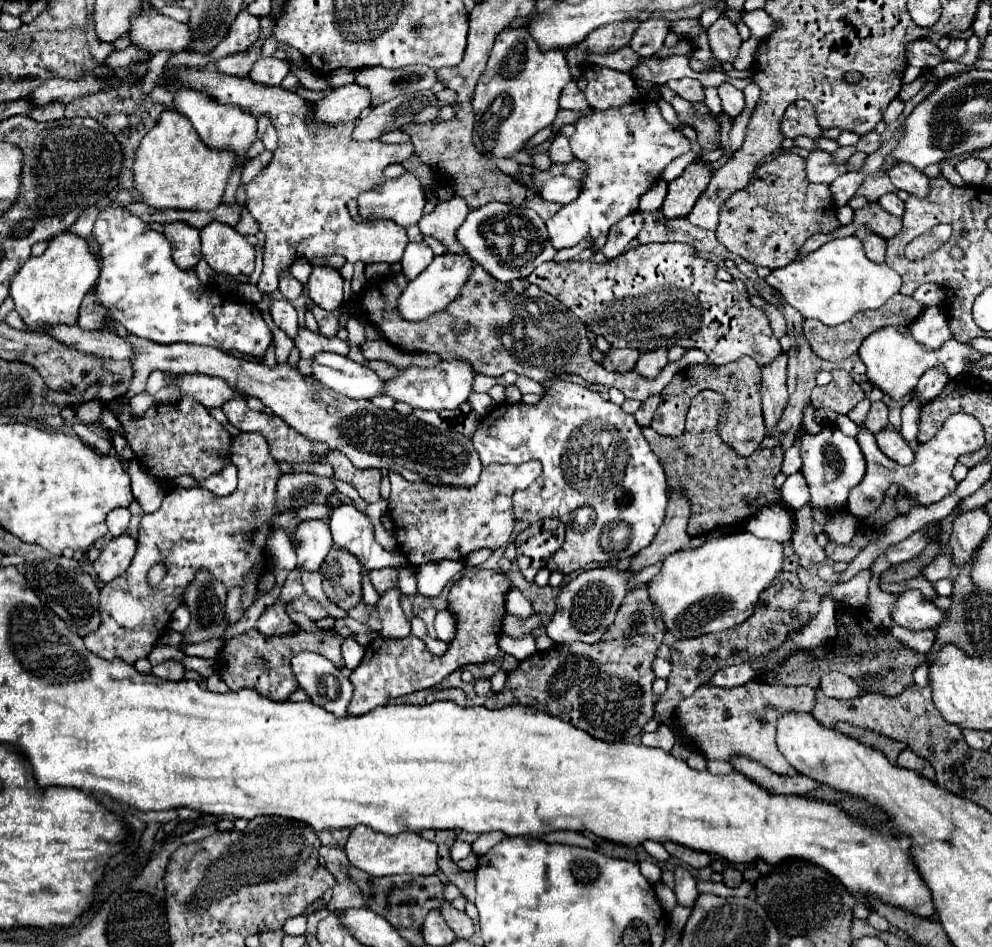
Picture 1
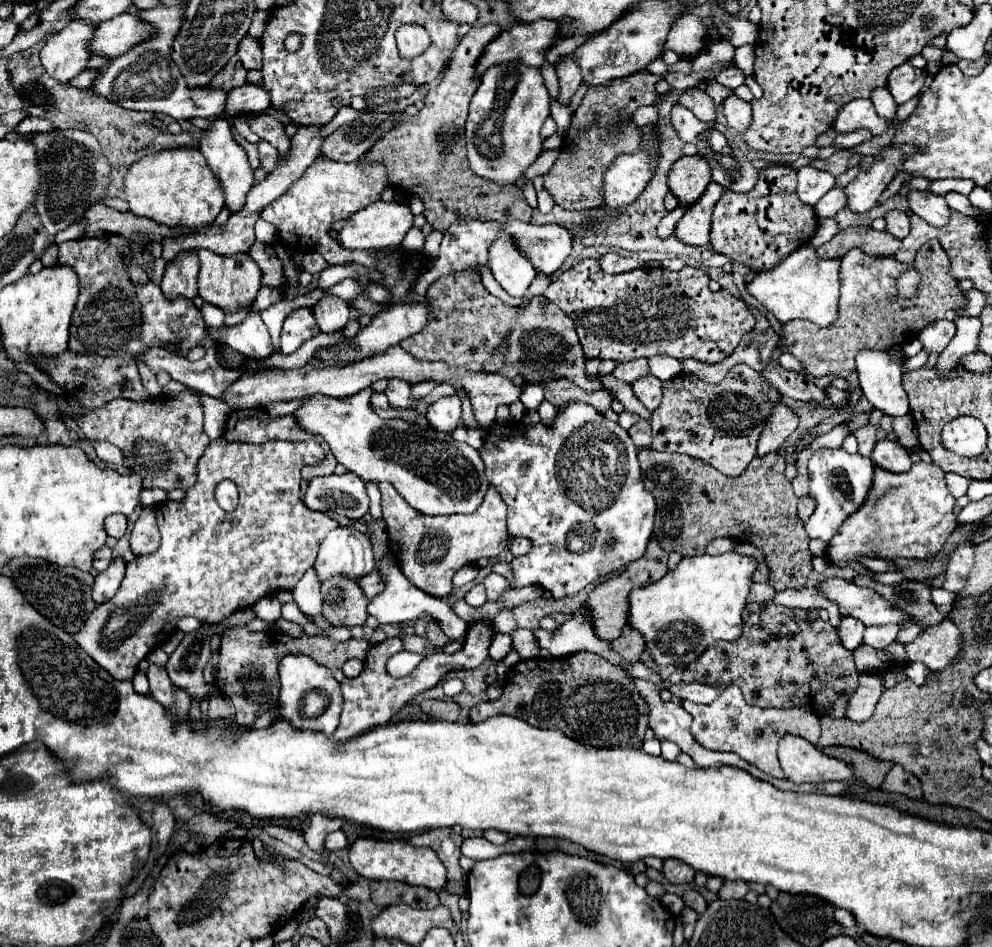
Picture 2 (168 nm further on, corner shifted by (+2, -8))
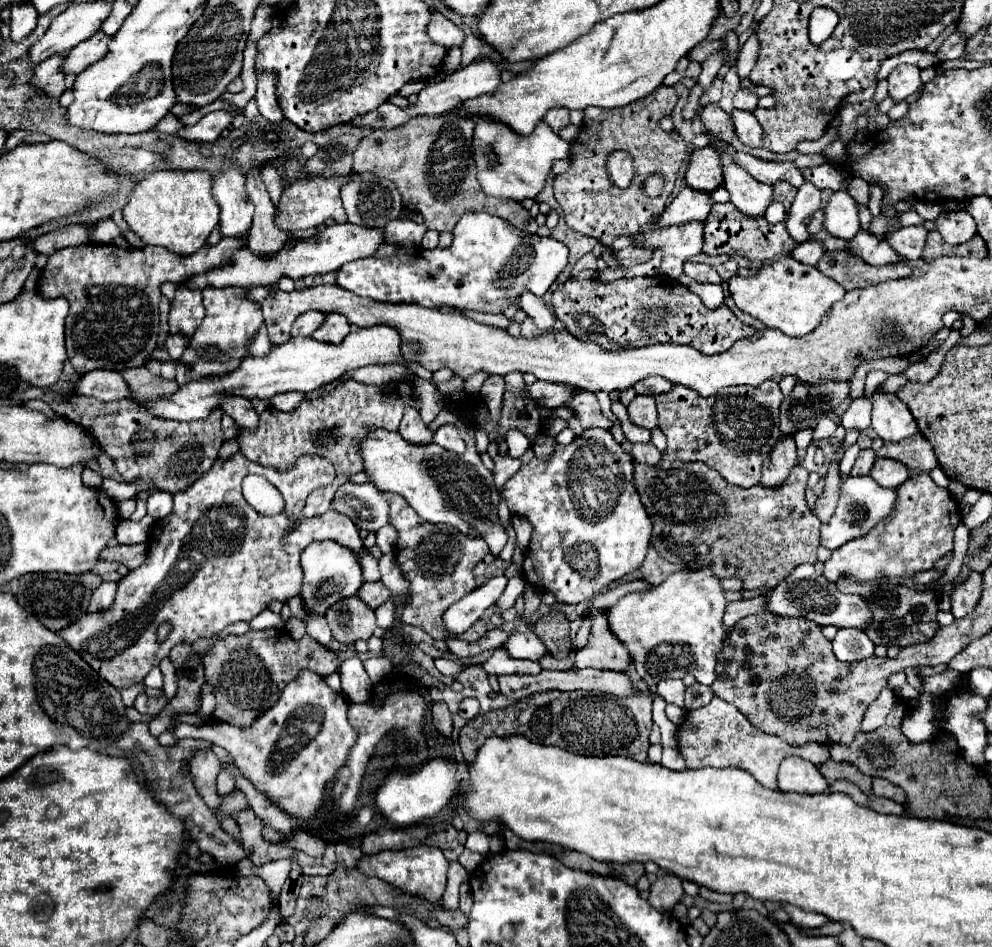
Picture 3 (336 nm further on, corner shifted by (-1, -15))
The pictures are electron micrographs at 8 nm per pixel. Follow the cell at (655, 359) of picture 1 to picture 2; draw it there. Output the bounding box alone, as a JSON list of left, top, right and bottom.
[633,375,661,411]

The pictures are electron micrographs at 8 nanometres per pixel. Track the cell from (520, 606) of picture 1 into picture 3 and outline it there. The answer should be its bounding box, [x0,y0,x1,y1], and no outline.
[504,428,652,604]

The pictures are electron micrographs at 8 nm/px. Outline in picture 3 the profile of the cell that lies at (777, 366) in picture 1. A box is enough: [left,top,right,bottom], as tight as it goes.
[760,436,796,488]

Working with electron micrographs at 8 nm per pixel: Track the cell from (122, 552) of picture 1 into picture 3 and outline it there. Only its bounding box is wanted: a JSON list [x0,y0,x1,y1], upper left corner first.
[88,582,116,612]

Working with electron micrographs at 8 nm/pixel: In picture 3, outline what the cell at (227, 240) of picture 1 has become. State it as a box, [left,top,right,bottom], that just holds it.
[192,288,264,360]

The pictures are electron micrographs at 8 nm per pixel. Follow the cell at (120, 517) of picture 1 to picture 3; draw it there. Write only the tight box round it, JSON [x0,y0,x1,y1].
[116,516,152,544]

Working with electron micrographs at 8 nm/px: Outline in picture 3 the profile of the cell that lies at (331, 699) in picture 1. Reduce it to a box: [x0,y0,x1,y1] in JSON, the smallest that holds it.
[168,672,358,820]

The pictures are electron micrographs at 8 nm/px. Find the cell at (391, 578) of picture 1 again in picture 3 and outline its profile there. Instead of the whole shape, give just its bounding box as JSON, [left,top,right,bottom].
[358,582,390,610]

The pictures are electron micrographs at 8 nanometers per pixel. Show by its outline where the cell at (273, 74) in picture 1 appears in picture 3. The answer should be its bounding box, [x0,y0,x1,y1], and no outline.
[176,110,234,142]

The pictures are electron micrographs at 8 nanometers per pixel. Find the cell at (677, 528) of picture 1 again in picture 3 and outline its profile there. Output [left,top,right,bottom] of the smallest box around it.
[574,610,630,672]

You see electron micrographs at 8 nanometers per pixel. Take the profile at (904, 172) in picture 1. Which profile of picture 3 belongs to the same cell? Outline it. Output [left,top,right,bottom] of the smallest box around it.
[936,212,976,244]

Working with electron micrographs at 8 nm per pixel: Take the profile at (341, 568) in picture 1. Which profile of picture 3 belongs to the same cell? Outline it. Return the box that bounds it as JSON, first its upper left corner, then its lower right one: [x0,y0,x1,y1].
[326,598,376,644]

